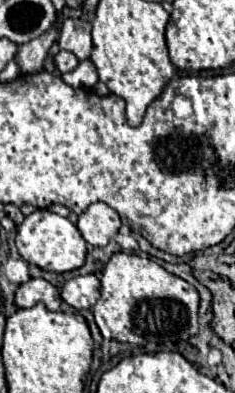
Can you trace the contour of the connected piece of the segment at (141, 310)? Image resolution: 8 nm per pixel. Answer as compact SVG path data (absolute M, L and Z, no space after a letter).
M117 252L109 258L103 270L103 278L101 278L101 296L97 304L91 308L103 338L113 338L119 342L129 342L129 344L139 344L139 346L145 346L149 342L155 342L155 344L173 342L175 336L177 340L187 340L195 336L197 334L197 310L199 310L199 292L195 290L195 286L167 272L163 266L159 266L151 258L127 254L127 252Z

